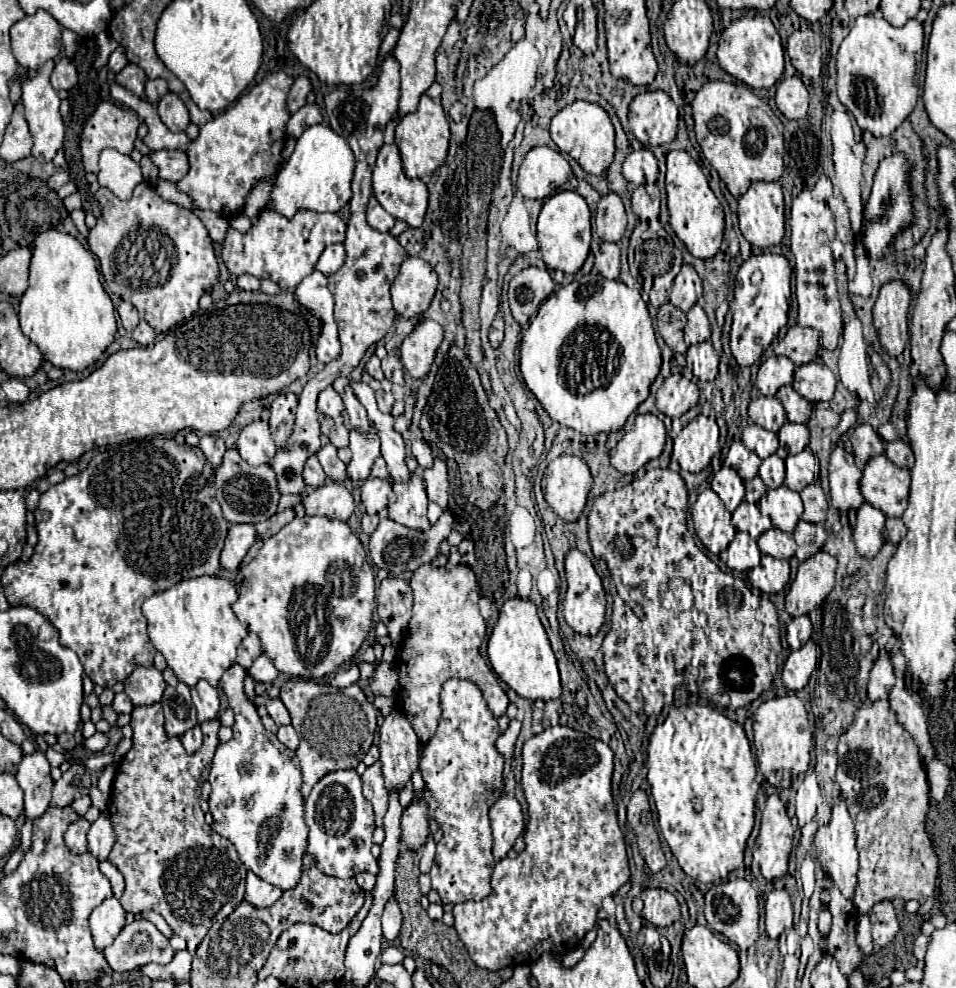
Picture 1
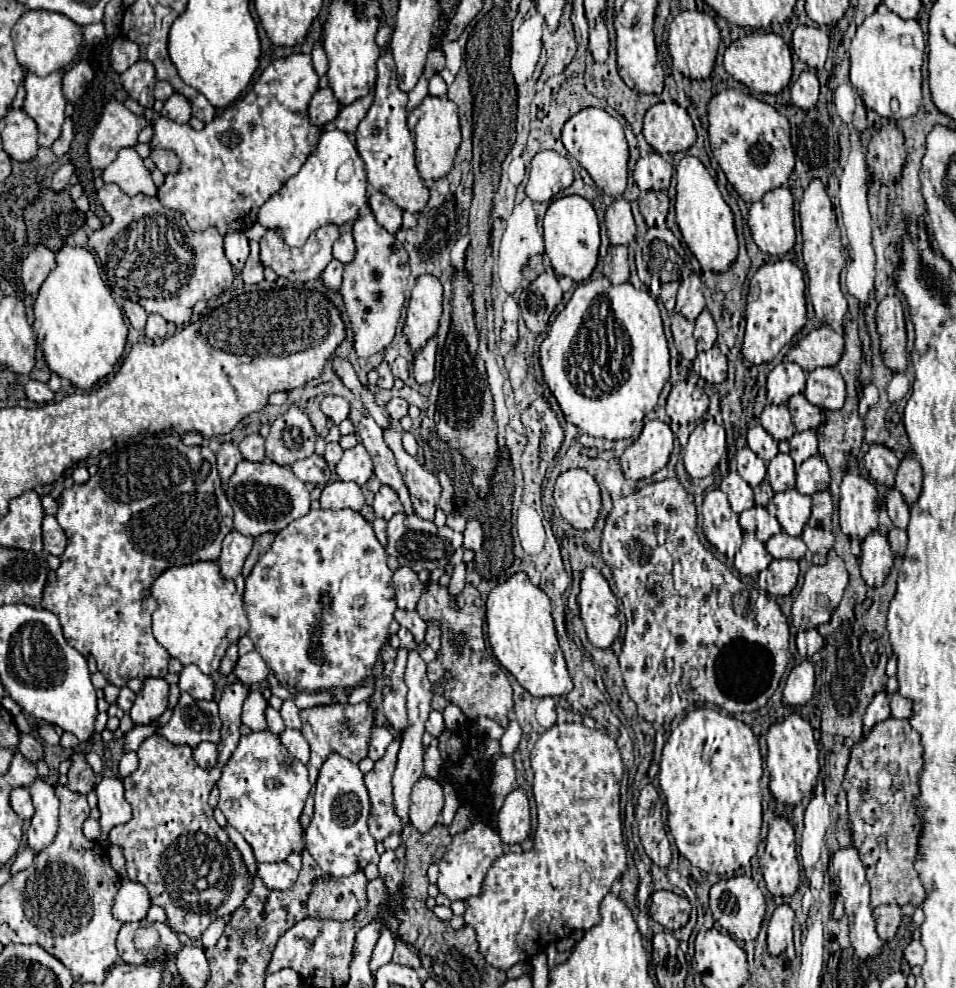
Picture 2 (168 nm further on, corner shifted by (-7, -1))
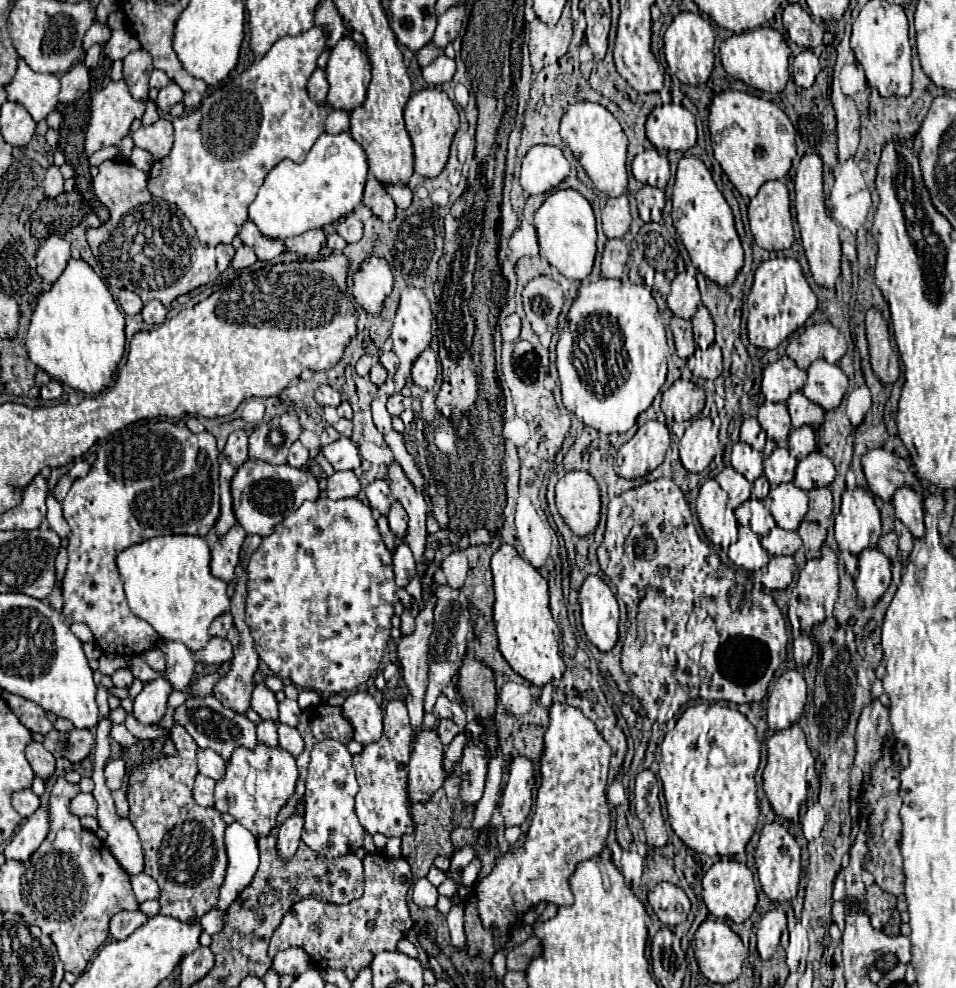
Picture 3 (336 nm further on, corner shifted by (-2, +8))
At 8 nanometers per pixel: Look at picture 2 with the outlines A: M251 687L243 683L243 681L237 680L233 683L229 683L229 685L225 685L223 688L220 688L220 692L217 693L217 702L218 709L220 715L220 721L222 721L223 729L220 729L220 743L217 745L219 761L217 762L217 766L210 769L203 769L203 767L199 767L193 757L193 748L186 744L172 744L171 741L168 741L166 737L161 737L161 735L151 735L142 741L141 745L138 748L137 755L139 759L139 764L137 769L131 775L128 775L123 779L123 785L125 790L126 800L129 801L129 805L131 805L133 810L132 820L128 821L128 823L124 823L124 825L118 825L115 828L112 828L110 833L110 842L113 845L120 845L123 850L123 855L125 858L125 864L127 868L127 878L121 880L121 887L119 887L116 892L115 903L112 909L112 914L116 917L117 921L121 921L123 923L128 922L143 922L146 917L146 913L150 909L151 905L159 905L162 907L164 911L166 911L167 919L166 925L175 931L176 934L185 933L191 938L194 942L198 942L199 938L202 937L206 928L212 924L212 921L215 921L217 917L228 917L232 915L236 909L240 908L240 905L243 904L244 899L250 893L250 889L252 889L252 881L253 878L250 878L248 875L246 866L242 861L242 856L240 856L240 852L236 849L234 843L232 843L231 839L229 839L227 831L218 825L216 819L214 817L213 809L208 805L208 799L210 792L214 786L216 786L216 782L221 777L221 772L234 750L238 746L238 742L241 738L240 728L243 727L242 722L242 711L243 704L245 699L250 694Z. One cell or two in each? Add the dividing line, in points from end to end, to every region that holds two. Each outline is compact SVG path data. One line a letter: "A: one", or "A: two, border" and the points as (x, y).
A: two, border (127, 878), (129, 877), (142, 883), (153, 904)

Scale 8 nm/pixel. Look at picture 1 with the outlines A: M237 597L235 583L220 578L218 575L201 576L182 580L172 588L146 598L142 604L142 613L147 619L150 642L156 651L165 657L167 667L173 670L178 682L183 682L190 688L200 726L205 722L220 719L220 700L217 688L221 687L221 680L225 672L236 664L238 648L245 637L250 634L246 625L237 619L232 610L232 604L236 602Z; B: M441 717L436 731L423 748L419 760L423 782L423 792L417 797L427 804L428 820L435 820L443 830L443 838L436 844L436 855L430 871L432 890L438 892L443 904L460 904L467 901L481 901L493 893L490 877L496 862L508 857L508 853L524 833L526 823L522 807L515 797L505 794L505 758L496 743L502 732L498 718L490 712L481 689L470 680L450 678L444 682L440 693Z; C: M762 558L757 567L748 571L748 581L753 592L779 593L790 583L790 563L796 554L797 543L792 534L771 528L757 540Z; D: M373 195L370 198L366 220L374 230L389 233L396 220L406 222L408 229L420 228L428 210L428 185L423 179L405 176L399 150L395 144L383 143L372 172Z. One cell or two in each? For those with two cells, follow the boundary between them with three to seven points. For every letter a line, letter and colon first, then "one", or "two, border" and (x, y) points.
A: two, border (190, 689), (200, 679), (204, 679), (216, 689)
B: two, border (505, 795), (488, 810), (492, 839), (491, 853), (496, 861)
C: two, border (762, 555), (767, 554), (787, 561)
D: two, border (373, 194), (378, 203), (395, 220)

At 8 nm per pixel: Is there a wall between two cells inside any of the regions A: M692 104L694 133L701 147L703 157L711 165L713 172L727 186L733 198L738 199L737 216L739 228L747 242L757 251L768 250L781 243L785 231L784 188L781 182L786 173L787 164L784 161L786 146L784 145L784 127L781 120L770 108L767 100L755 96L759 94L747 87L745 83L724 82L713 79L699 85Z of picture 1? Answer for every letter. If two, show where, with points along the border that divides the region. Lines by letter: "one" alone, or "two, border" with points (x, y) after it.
A: two, border (780, 181), (755, 180), (738, 199)

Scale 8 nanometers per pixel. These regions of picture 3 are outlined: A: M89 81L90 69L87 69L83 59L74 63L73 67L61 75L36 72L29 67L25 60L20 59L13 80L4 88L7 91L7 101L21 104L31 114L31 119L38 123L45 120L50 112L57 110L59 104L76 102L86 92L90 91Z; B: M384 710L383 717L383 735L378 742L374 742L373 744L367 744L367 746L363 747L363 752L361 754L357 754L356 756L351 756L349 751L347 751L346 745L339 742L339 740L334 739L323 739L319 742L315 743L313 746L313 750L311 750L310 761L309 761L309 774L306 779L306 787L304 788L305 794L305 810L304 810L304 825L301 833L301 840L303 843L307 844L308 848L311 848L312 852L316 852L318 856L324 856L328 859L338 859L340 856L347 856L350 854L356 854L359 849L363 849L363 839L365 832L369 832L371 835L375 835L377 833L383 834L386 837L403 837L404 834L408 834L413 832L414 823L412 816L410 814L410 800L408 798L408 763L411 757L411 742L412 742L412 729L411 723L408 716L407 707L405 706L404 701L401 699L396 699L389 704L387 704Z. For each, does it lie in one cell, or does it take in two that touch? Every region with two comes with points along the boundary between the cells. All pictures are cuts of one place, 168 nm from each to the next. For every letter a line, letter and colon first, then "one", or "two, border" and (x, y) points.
A: two, border (60, 75), (57, 97), (59, 103)
B: two, border (352, 757), (351, 762), (358, 786), (354, 797), (354, 812), (358, 822), (366, 831)

